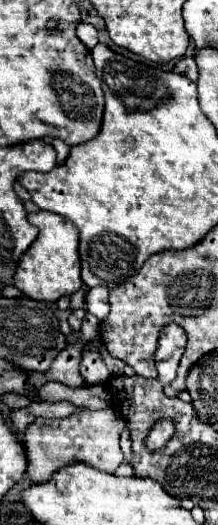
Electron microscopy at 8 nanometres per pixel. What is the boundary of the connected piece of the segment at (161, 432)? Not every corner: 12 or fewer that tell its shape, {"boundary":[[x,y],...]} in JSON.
{"boundary":[[163,419],[147,436],[147,448],[161,450],[175,432],[175,424]]}

